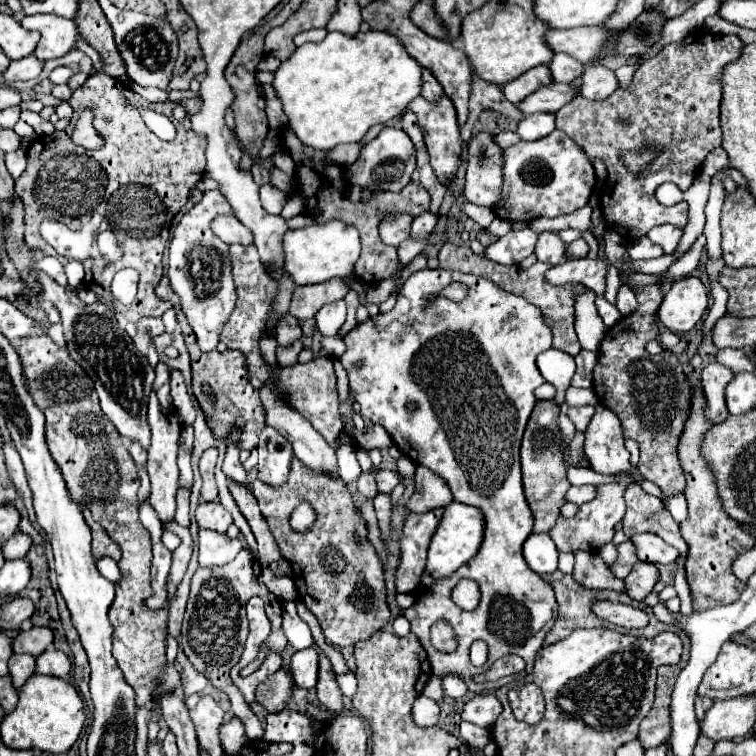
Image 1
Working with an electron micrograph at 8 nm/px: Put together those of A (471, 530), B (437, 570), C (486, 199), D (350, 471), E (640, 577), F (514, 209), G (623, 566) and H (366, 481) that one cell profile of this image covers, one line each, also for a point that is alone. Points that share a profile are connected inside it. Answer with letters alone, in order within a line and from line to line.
A B
C
D
E
F
G
H

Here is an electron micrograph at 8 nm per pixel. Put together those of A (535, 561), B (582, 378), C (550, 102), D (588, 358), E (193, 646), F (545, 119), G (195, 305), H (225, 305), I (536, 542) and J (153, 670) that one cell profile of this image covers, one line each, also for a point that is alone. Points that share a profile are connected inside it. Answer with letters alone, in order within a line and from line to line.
A I
B D
C
E
F
G H
J

